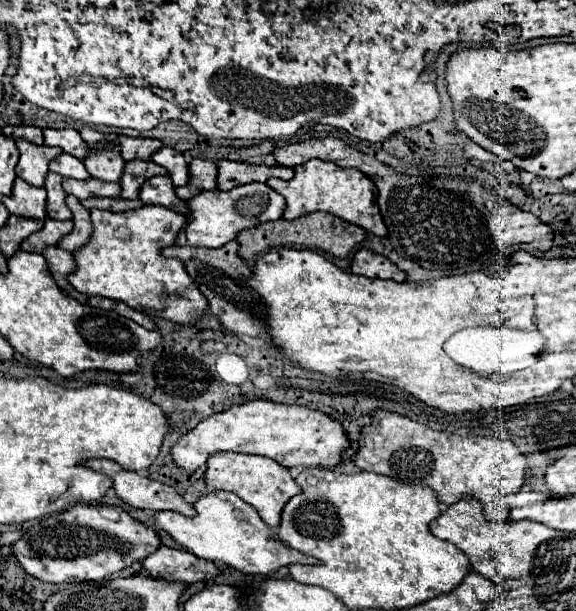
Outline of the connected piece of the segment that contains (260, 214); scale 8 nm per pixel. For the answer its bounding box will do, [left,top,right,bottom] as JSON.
[176,183,286,247]

